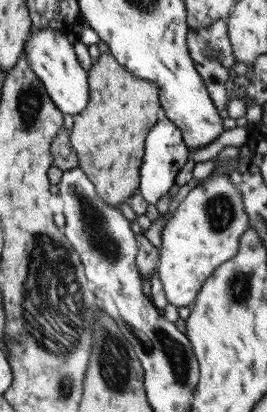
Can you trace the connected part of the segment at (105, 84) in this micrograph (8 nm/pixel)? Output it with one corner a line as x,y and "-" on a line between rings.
102,53
88,70
89,103
79,114
72,115
74,125
70,131
70,145
79,157
79,168
95,185
98,195
108,204
118,206
120,202
129,202
136,190
139,190
139,171
145,150
145,141
149,129
162,115
159,87
155,81
143,80
133,76
110,53

